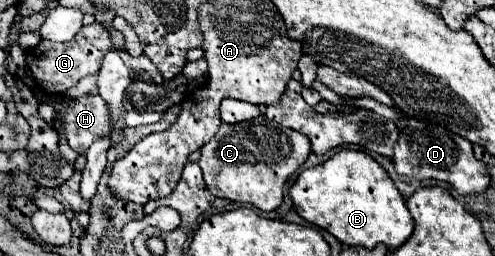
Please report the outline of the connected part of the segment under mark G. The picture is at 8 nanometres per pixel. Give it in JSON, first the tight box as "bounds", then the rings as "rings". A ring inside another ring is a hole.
{"bounds":[26,23,112,97],"rings":[[[94,23],[94,25],[82,27],[78,31],[78,35],[74,39],[66,41],[66,43],[56,43],[56,41],[42,39],[34,49],[26,51],[26,69],[30,69],[34,81],[38,83],[38,87],[46,95],[56,97],[56,95],[66,93],[70,87],[74,87],[82,77],[98,73],[98,69],[102,65],[104,51],[108,51],[108,47],[112,47],[110,33],[102,25]]]}

